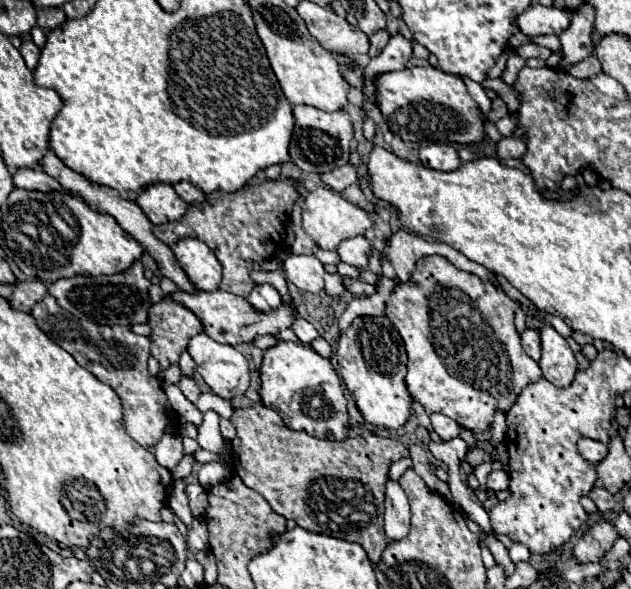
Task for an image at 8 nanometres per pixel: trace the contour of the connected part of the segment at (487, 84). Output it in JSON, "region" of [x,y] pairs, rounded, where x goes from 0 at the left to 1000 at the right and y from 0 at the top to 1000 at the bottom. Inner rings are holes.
{"region":[[[792,132],[769,134],[764,139],[764,146],[767,146],[767,149],[780,149],[780,153],[802,173],[802,180],[805,180],[808,190],[815,190],[815,187],[821,183],[821,156],[815,153],[815,146],[799,143]]]}

